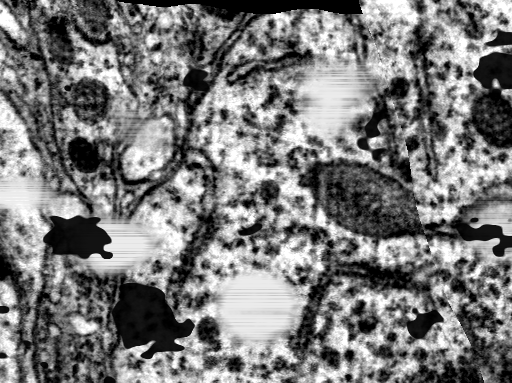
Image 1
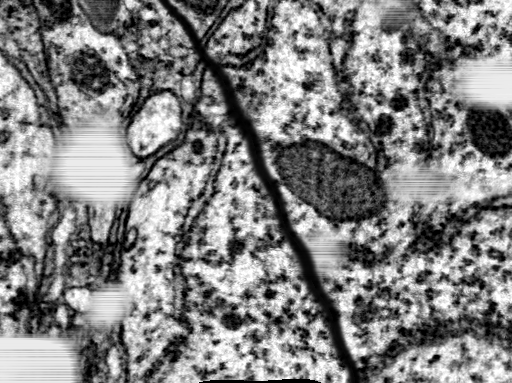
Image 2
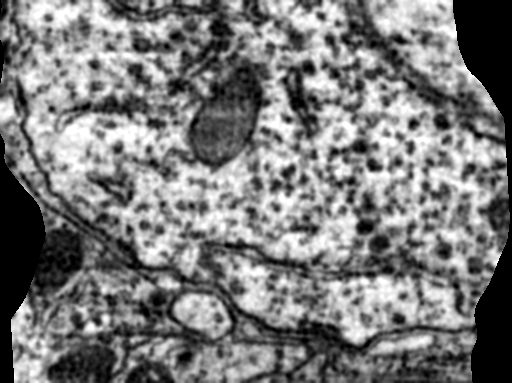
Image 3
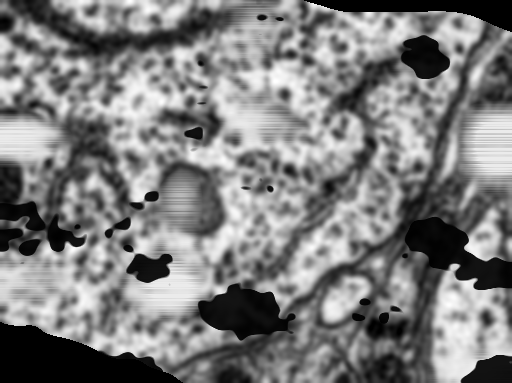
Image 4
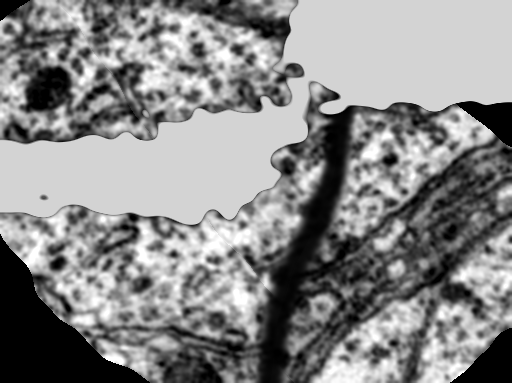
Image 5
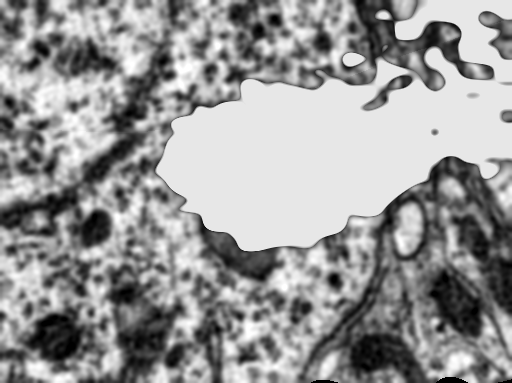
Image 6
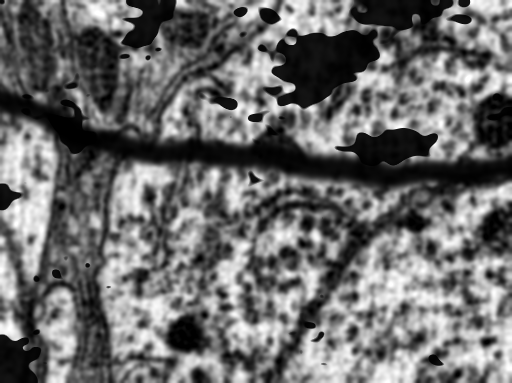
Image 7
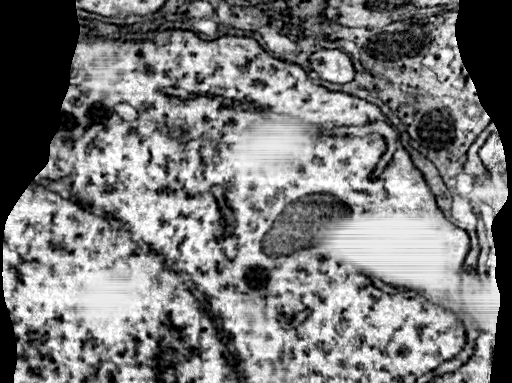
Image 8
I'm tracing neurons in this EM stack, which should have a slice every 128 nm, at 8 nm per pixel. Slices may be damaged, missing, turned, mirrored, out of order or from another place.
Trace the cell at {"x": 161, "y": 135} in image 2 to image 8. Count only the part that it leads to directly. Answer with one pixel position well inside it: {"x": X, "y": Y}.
{"x": 334, "y": 67}

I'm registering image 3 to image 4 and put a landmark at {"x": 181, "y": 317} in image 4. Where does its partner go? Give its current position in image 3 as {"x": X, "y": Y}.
{"x": 110, "y": 178}

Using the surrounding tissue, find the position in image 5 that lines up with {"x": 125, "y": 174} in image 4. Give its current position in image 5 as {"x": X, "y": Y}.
{"x": 147, "y": 104}

